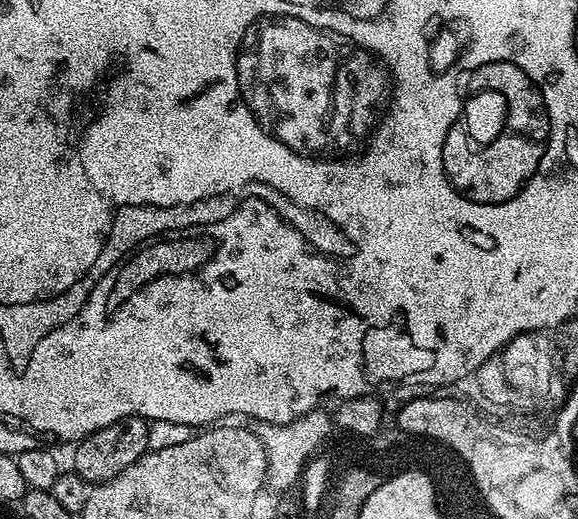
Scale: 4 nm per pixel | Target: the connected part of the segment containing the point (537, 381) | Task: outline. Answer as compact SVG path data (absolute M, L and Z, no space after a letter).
M541 330L520 333L509 340L499 352L488 357L481 366L480 385L486 391L486 395L490 395L493 405L533 408L536 403L535 397L548 390L550 377L556 368L553 340L549 334Z

